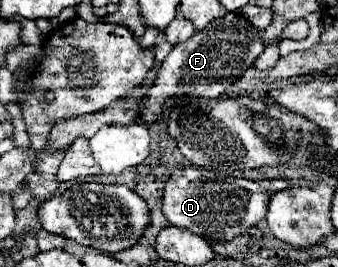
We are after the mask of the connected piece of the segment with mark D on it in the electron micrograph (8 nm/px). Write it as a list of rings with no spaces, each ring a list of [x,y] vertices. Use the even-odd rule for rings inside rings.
[[[180,168],[166,182],[162,212],[172,226],[190,230],[214,244],[230,242],[248,228],[256,226],[266,216],[268,202],[270,192],[254,180],[222,176],[216,170],[204,168]]]

